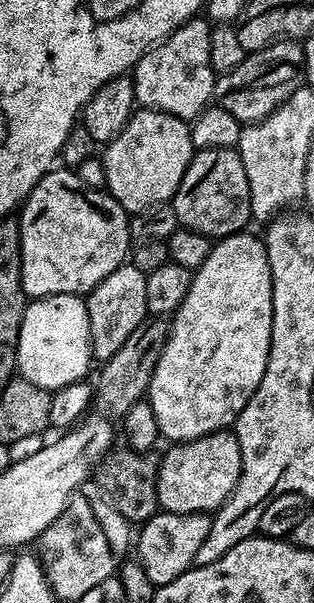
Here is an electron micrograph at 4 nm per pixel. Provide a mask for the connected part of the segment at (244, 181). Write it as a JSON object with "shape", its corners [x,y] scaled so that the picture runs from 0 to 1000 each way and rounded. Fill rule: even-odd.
{"shape":[[[732,244],[624,250],[602,267],[602,280],[589,280],[589,294],[576,294],[551,342],[573,378],[656,390],[675,400],[764,388],[803,360],[793,294],[780,294],[780,274],[768,274],[758,249]]]}

